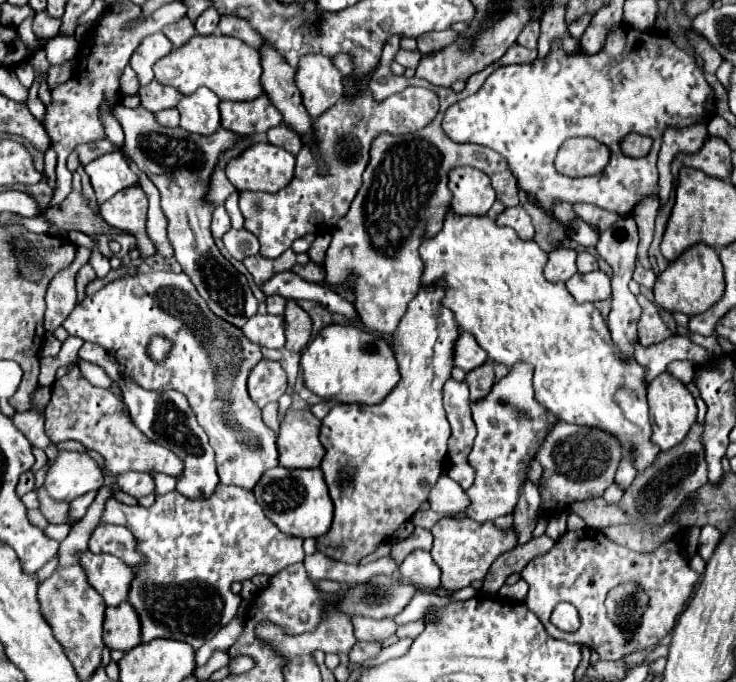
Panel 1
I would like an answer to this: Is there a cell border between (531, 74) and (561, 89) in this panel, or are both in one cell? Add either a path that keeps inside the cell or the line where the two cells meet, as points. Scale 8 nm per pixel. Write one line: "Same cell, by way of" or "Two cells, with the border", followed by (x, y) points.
Same cell, by way of (544, 85)

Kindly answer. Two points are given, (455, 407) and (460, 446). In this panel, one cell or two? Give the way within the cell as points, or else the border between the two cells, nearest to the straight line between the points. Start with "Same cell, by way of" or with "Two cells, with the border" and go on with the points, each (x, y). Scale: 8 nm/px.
Same cell, by way of (460, 437)

